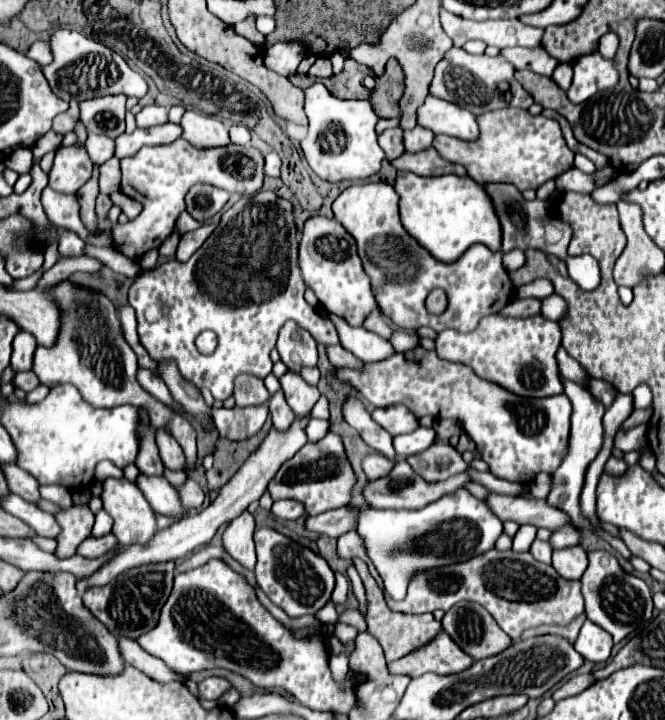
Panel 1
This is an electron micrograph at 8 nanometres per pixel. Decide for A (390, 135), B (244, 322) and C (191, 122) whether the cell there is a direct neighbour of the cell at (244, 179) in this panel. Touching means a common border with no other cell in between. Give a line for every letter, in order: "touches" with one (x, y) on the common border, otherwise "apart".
A: apart
B: touches (254, 193)
C: touches (202, 149)

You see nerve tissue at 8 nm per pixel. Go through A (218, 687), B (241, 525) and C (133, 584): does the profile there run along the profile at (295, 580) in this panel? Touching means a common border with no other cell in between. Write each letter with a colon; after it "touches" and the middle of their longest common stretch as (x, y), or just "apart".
A: apart
B: touches (255, 550)
C: apart

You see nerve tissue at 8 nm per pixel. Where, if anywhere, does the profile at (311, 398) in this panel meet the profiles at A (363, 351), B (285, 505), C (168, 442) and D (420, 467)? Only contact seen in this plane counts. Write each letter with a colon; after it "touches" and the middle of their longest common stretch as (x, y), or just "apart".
A: apart
B: apart
C: apart
D: apart

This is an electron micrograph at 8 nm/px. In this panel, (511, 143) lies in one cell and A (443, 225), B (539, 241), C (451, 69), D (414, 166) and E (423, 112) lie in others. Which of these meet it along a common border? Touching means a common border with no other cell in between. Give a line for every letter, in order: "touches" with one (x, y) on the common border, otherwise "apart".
A: touches (474, 179)
B: touches (505, 183)
C: touches (502, 108)
D: touches (449, 160)
E: touches (462, 138)

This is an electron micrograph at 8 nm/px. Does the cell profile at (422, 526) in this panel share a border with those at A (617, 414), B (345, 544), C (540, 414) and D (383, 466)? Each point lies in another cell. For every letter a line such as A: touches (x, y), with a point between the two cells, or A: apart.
A: apart
B: touches (370, 557)
C: apart
D: apart

